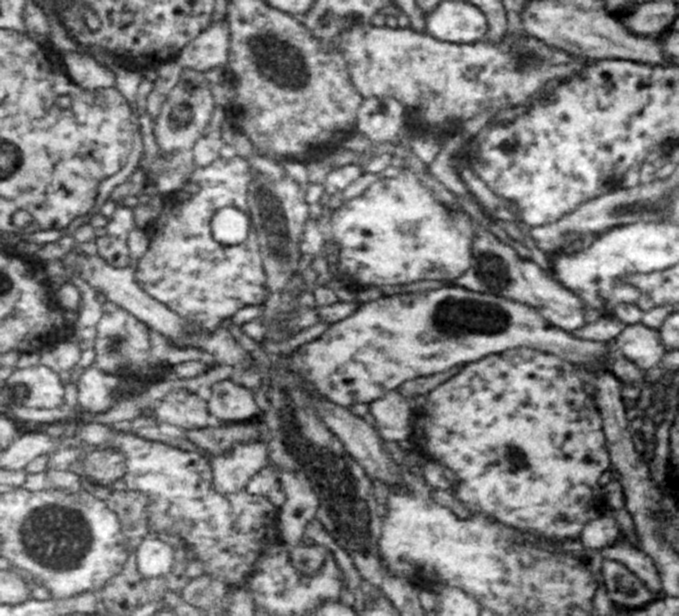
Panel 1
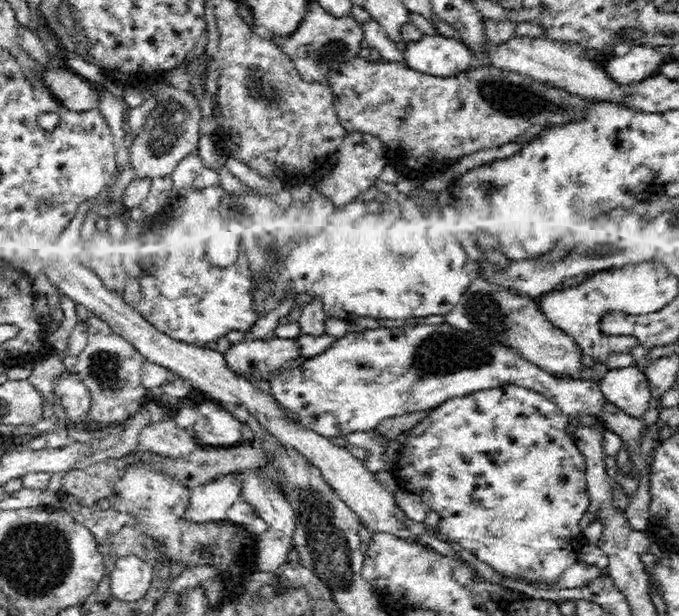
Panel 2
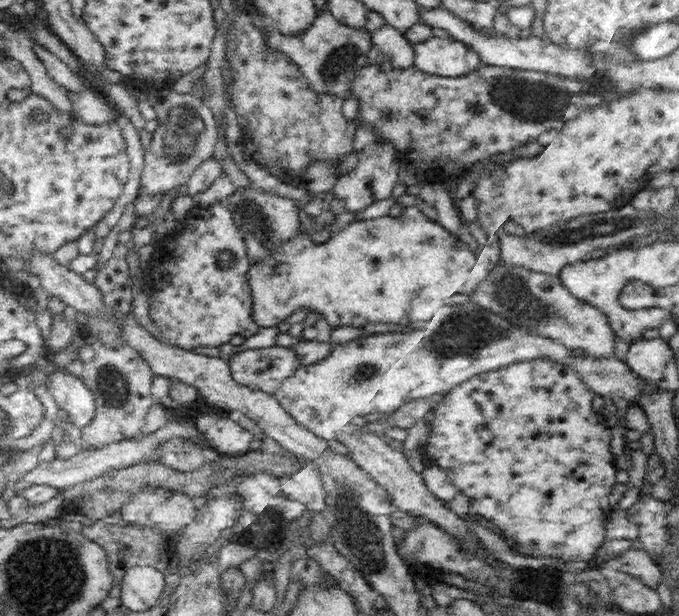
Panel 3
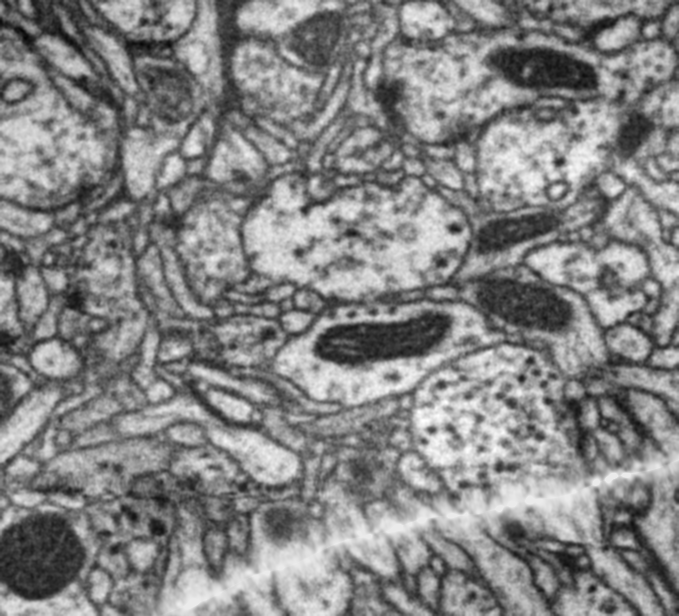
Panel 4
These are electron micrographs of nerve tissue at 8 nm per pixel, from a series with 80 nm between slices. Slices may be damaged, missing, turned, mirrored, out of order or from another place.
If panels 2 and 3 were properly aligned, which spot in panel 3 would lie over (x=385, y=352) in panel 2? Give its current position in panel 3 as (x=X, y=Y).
(x=391, y=356)

